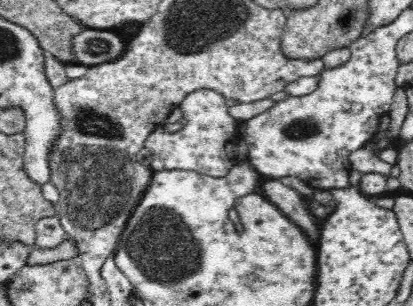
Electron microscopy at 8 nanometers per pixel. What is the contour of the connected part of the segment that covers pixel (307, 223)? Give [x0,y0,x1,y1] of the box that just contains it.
[263,178,320,245]

